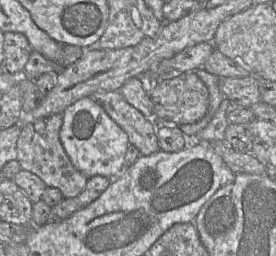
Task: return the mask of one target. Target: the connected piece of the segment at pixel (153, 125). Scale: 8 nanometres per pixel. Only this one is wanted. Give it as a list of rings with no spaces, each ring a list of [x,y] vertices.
[[[120,91],[95,92],[90,97],[127,133],[129,143],[137,147],[141,155],[149,156],[160,151],[157,138],[157,122],[145,117],[140,111],[130,105]]]

